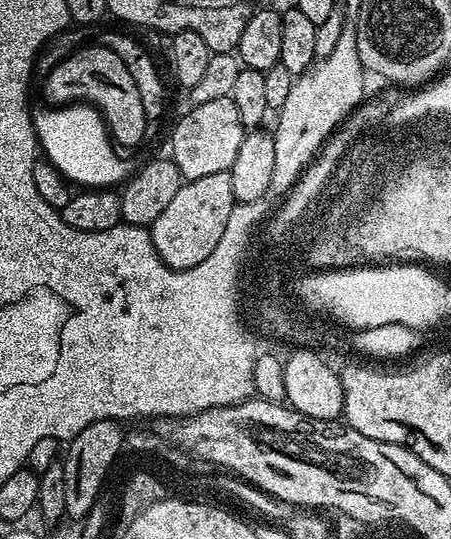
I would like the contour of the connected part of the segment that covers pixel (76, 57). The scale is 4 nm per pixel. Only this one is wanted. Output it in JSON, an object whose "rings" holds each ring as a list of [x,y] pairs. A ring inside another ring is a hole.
{"rings":[[[99,43],[88,45],[69,57],[64,57],[48,73],[44,81],[44,97],[49,106],[70,106],[83,103],[92,106],[103,117],[104,124],[117,146],[136,145],[150,128],[146,111],[142,111],[142,99],[126,63],[114,55],[106,46]]]}

